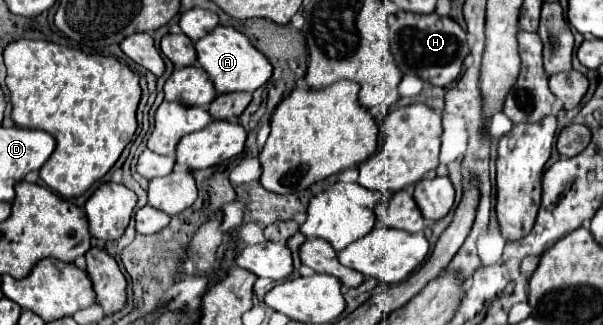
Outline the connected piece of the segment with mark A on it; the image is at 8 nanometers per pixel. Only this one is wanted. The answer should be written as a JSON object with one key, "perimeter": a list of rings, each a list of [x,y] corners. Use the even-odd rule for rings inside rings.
{"perimeter":[[[218,25],[212,33],[196,41],[196,53],[198,63],[210,75],[218,93],[232,93],[232,91],[254,93],[272,77],[272,65],[268,63],[268,59],[256,47],[250,45],[246,35],[242,35],[232,27]]]}

